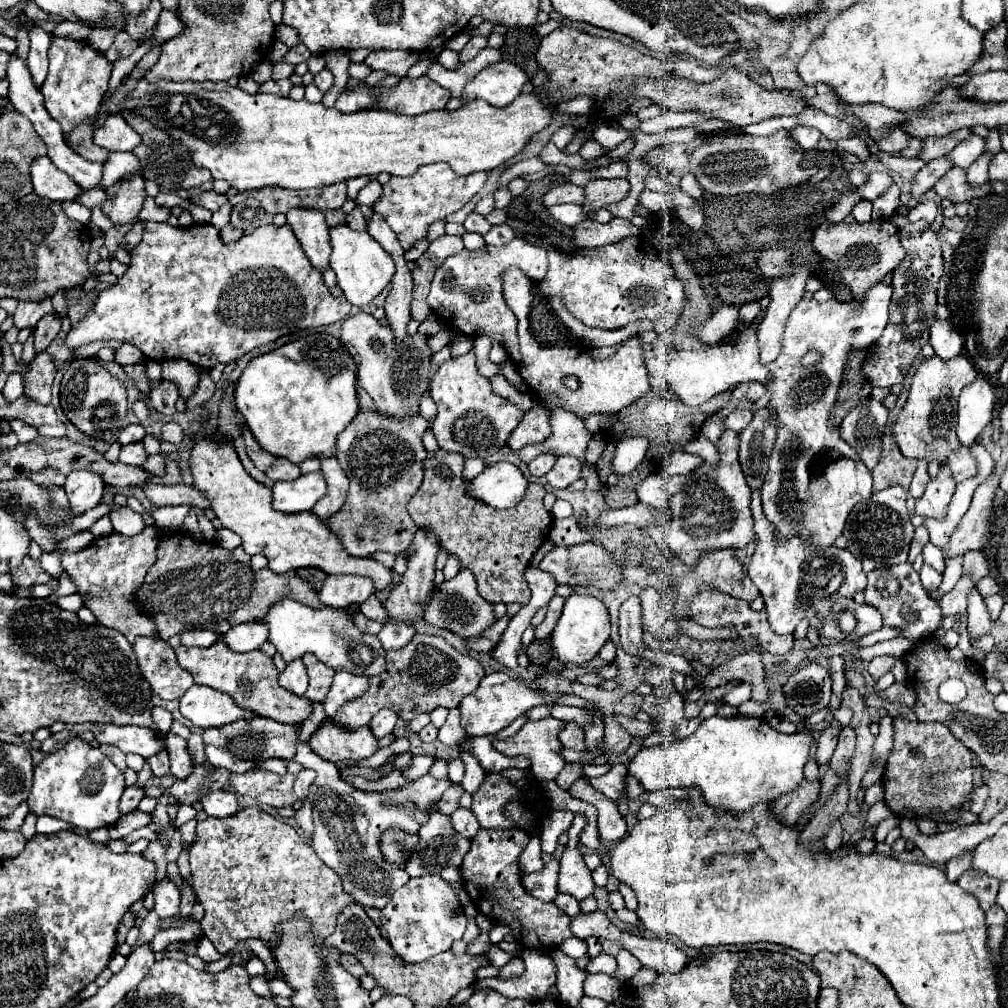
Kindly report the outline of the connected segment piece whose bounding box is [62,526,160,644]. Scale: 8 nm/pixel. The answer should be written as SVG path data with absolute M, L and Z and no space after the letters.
M148 526L148 530L144 530L144 534L138 534L136 538L124 538L114 532L110 536L92 540L90 546L80 552L62 554L62 568L76 584L76 594L82 596L84 606L92 610L102 626L118 630L130 644L134 644L138 636L160 638L156 622L148 618L136 602L136 592L142 586L148 568L156 562L156 546L158 530L154 526Z

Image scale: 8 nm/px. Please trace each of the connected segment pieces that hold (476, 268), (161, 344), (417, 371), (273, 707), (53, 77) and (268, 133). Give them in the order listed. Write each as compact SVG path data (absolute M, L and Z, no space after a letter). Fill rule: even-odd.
M514 238L508 246L500 246L500 248L484 246L474 252L462 250L460 254L450 256L438 268L432 280L432 290L428 294L428 304L432 306L436 314L440 314L458 332L472 336L472 338L486 334L506 348L512 362L520 362L516 316L502 298L502 282L500 282L500 274L510 266L518 266L530 279L540 282L548 270L546 250L532 246L530 242L520 240L520 238ZM524 256L526 256L526 264L524 264Z
M146 222L144 224L144 234L142 234L142 242L130 252L132 256L132 262L130 262L130 268L128 272L110 288L106 288L104 292L98 294L96 298L96 304L94 308L80 320L80 324L76 324L68 338L66 338L66 344L68 348L78 348L82 344L88 344L88 342L94 342L94 340L118 340L118 342L126 342L126 344L132 344L136 346L146 358L150 360L156 360L156 362L164 362L164 360L174 360L174 358L182 358L182 360L188 360L190 364L194 364L196 368L200 370L210 370L214 368L218 362L220 364L230 364L230 362L236 362L238 358L242 358L244 354L248 354L250 350L254 348L260 348L260 346L266 346L274 340L278 340L280 336L288 336L288 334L296 334L300 330L308 330L308 328L318 328L318 326L330 326L334 322L340 322L344 320L350 310L352 310L352 304L344 298L344 296L332 296L330 290L326 288L324 280L322 280L322 272L318 268L314 268L310 264L310 260L306 258L298 238L294 236L292 228L288 224L284 226L274 226L274 224L262 224L258 228L254 228L254 232L250 234L244 234L240 240L236 242L224 242L220 238L220 230L214 228L212 224L192 224L190 228L172 228L170 224L166 222Z
M358 312L342 324L340 340L344 344L352 344L358 350L358 382L370 394L376 404L376 410L382 416L402 420L420 412L420 396L430 390L432 352L428 348L428 336L416 332L414 336L406 336L398 344L392 328L380 324L380 320L376 320L372 314Z
M216 642L214 646L208 648L186 648L178 646L174 648L178 664L188 670L194 676L196 684L210 686L214 690L226 692L236 706L242 710L248 710L252 714L264 716L276 720L276 722L286 722L286 724L304 724L304 720L312 712L312 702L306 698L296 698L294 694L288 694L288 690L282 690L278 684L278 672L266 654L260 650L248 652L248 654L232 654L224 642Z
M52 38L48 58L50 70L40 92L44 94L44 106L48 114L60 122L64 136L68 136L72 128L84 122L84 118L94 118L98 114L100 100L108 90L112 64L88 42L76 42L72 38Z
M146 78L138 82L136 90L132 94L128 94L126 102L122 106L128 106L132 110L136 110L138 114L144 114L148 120L152 120L156 126L168 130L168 134L172 134L172 138L180 140L190 152L192 152L192 160L196 160L196 166L200 168L208 168L212 172L214 180L226 180L232 184L232 188L244 192L244 190L256 190L256 188L264 188L264 186L280 186L280 188L292 188L292 190L302 190L302 188L318 188L318 186L330 186L330 184L338 184L356 176L378 176L380 172L388 172L390 176L412 176L418 166L424 164L434 164L434 162L446 162L452 166L452 170L460 176L472 174L472 172L480 172L480 170L494 170L498 166L502 166L506 160L514 158L516 154L520 154L532 140L534 134L538 134L540 130L544 130L550 122L552 122L552 114L554 114L554 106L544 104L540 100L538 94L530 92L530 94L520 94L512 104L508 104L508 108L494 108L488 106L488 102L470 102L468 106L462 106L454 112L448 110L432 110L432 112L424 112L418 116L404 116L404 114L396 114L396 112L388 112L382 108L370 108L370 110L360 110L360 112L352 112L352 114L342 114L336 108L328 108L324 104L312 104L308 100L292 100L292 98L284 98L284 96L274 96L274 94L248 94L240 88L232 88L226 82L156 82L156 84L148 84Z

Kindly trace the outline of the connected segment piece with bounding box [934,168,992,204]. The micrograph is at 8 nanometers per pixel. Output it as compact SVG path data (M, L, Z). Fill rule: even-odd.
M952 168L946 178L942 178L936 184L934 194L938 194L940 198L948 198L954 204L956 202L970 202L974 198L984 198L988 194L992 194L992 184L986 182L982 186L972 186L966 180L966 170L964 168Z

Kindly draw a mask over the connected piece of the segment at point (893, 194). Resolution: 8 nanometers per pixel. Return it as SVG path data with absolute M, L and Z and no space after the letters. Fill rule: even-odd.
M892 184L888 188L886 194L882 194L880 198L874 200L874 210L872 210L872 220L884 220L884 218L892 218L892 214L896 212L896 208L900 206L900 190L896 184Z

